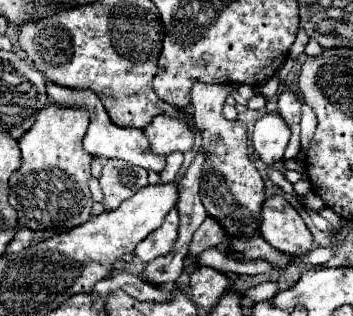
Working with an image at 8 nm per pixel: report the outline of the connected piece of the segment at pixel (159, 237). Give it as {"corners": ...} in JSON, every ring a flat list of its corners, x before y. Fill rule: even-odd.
{"corners":[[172,208,166,214,164,224,152,232,150,236,146,236,134,250,134,254,142,260,142,262,152,262,154,258,160,258,164,254,168,254,176,242,178,236,178,210]]}

